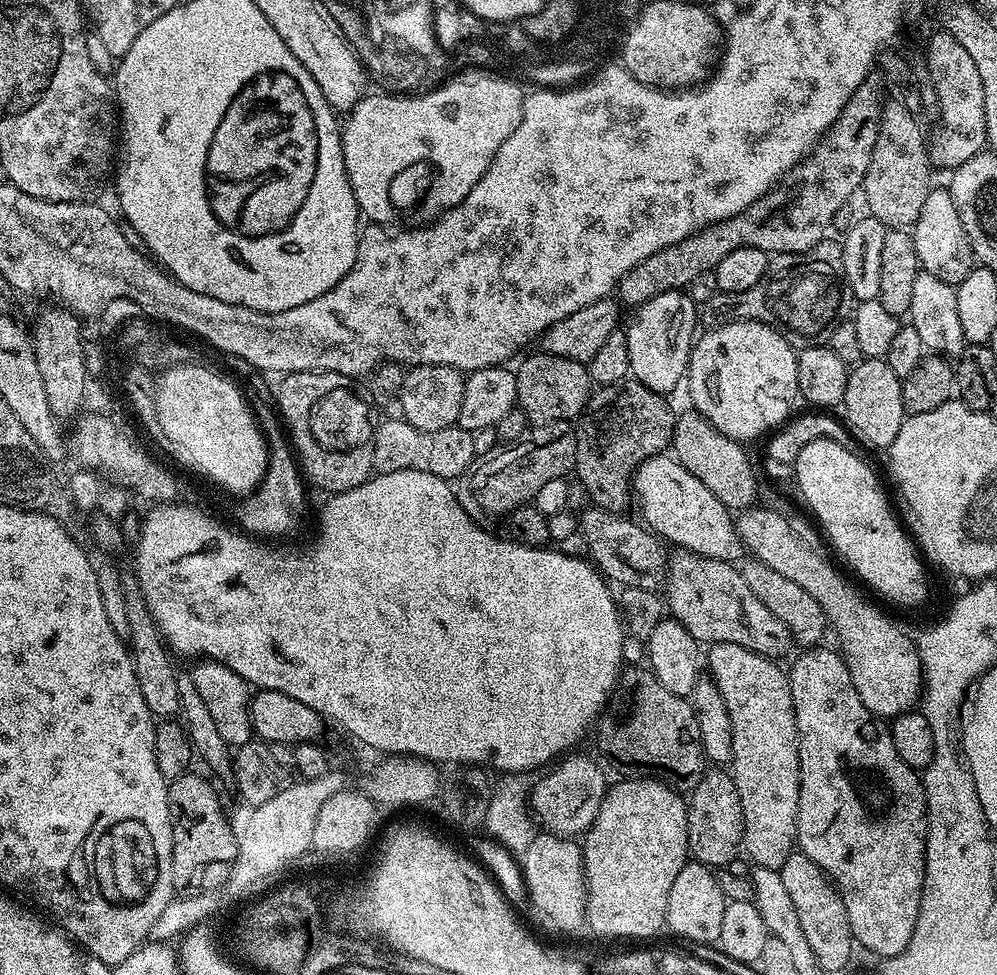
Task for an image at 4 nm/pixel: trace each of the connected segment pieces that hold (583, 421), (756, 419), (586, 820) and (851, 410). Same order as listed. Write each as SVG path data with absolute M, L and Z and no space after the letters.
M631 378L597 387L589 396L587 409L575 425L574 476L595 507L623 513L630 504L630 485L636 468L671 445L677 413L664 400L667 399L661 393Z
M735 320L726 326L709 328L703 334L693 343L692 355L688 357L686 388L688 384L691 407L731 440L749 442L781 427L793 415L792 407L800 396L797 349L778 330L753 320Z
M576 754L567 755L564 758L566 760L561 759L555 766L549 767L543 773L545 776L537 784L531 785L530 811L547 831L555 832L558 836L576 838L587 832L594 822L598 806L602 806L606 783L603 770L590 757L572 755Z
M864 358L848 373L846 394L842 405L843 423L857 445L865 444L868 448L886 450L898 438L898 430L902 430L904 411L904 386L890 370L887 359Z

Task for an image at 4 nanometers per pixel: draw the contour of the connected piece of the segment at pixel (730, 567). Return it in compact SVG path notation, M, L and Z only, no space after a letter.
M683 550L673 552L666 564L666 608L671 619L686 626L701 645L733 644L775 661L794 648L792 631L746 586L743 571L735 563L707 560Z

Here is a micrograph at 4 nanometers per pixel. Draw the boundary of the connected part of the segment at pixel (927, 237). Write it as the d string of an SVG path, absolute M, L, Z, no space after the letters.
M936 186L926 194L926 202L910 231L923 271L934 274L934 278L942 278L942 282L953 286L960 284L962 278L970 274L974 267L970 238L966 238L962 218L958 218L958 206L954 206L954 198L948 193L947 187Z

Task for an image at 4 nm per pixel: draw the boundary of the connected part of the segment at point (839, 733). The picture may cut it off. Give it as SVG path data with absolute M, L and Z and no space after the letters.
M812 646L804 652L792 668L787 669L788 685L792 691L792 705L796 715L796 733L800 739L800 793L798 794L798 818L796 819L796 843L799 851L806 854L820 867L828 879L840 891L842 902L846 906L846 918L850 918L850 930L853 941L860 944L868 952L876 956L891 958L902 954L914 934L914 926L918 922L920 899L924 889L924 851L928 837L928 803L924 797L924 782L918 775L917 769L906 766L902 758L898 758L898 750L894 750L892 733L889 725L873 712L858 698L858 690L854 690L854 682L850 678L848 664L839 651L824 648L825 646Z

